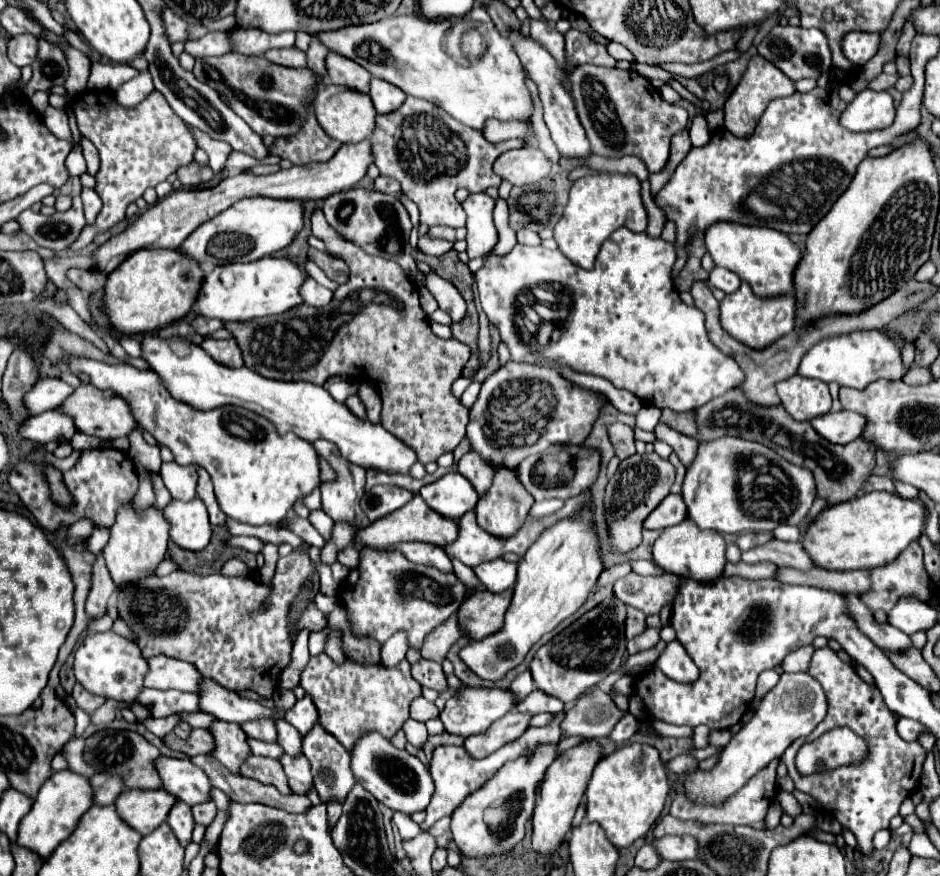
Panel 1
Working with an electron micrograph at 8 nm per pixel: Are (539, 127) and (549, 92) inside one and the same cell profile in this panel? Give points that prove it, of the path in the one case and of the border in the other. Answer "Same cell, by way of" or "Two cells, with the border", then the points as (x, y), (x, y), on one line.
Two cells, with the border (534, 81), (536, 86), (538, 86), (538, 94), (540, 94), (542, 106), (544, 106), (544, 122), (546, 122), (546, 126), (548, 126), (554, 141)

